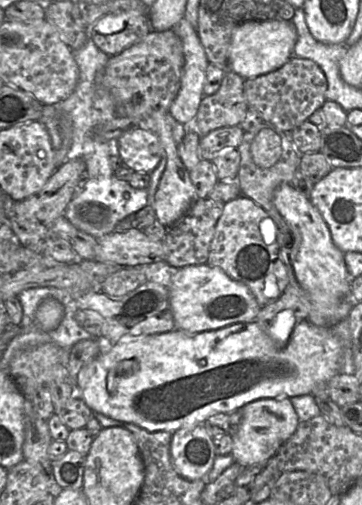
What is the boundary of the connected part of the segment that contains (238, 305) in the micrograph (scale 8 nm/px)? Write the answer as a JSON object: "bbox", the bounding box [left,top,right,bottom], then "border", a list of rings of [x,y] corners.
{"bbox":[168,263,261,333],"border":[[[208,263],[175,270],[168,284],[176,327],[189,333],[216,330],[236,323],[252,322],[261,306],[250,289],[223,270]]]}

